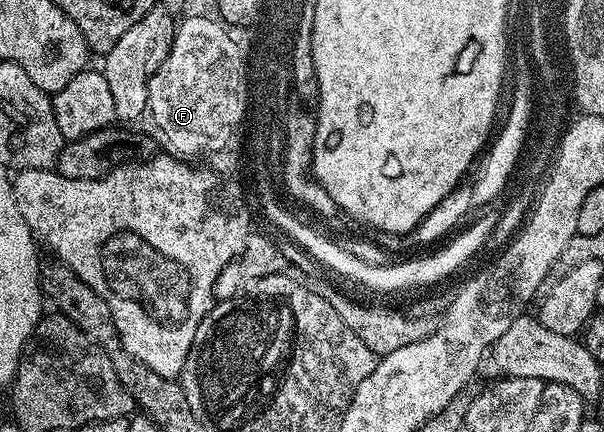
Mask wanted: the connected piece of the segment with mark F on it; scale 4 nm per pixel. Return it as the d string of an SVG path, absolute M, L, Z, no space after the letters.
M189 17L182 19L175 31L174 42L170 48L170 54L162 63L160 63L158 71L150 78L149 82L149 96L147 97L147 107L150 118L152 117L156 126L163 134L166 142L170 147L168 149L183 158L194 158L199 154L211 154L225 149L233 136L236 134L238 128L242 127L247 115L247 108L250 105L250 94L248 92L248 78L247 78L247 60L235 59L235 56L241 52L240 46L235 42L231 33L220 21L212 17Z

